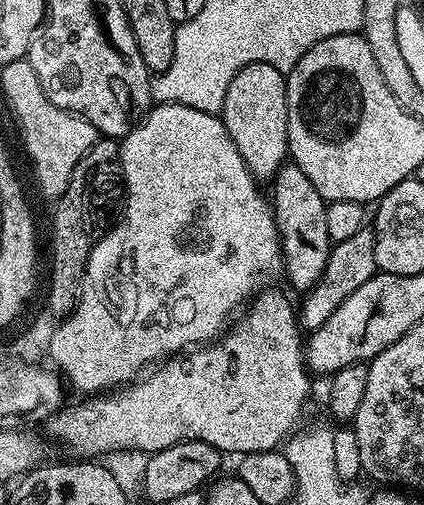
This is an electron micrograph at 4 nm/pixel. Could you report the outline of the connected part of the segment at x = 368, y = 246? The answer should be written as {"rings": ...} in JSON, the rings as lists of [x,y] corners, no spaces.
{"rings":[[[365,227],[362,231],[358,231],[358,235],[354,235],[354,239],[342,239],[333,244],[326,259],[326,267],[320,276],[320,282],[315,289],[303,294],[301,301],[304,302],[298,305],[298,324],[301,330],[311,331],[322,327],[322,323],[326,323],[326,319],[330,319],[330,315],[338,311],[338,307],[347,297],[354,295],[354,291],[358,291],[358,287],[366,283],[366,279],[375,275],[378,271],[374,259],[375,238],[375,232]]]}

